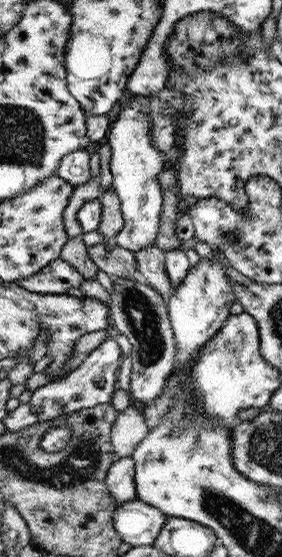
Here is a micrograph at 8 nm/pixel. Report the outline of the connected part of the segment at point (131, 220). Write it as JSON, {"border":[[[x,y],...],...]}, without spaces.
{"border":[[[132,96],[133,98],[129,99],[131,102],[121,110],[118,120],[109,129],[107,143],[112,149],[112,189],[122,202],[122,213],[126,222],[113,242],[135,252],[148,246],[156,246],[164,191],[158,183],[158,174],[164,169],[164,155],[152,147],[149,103],[144,98]]]}

